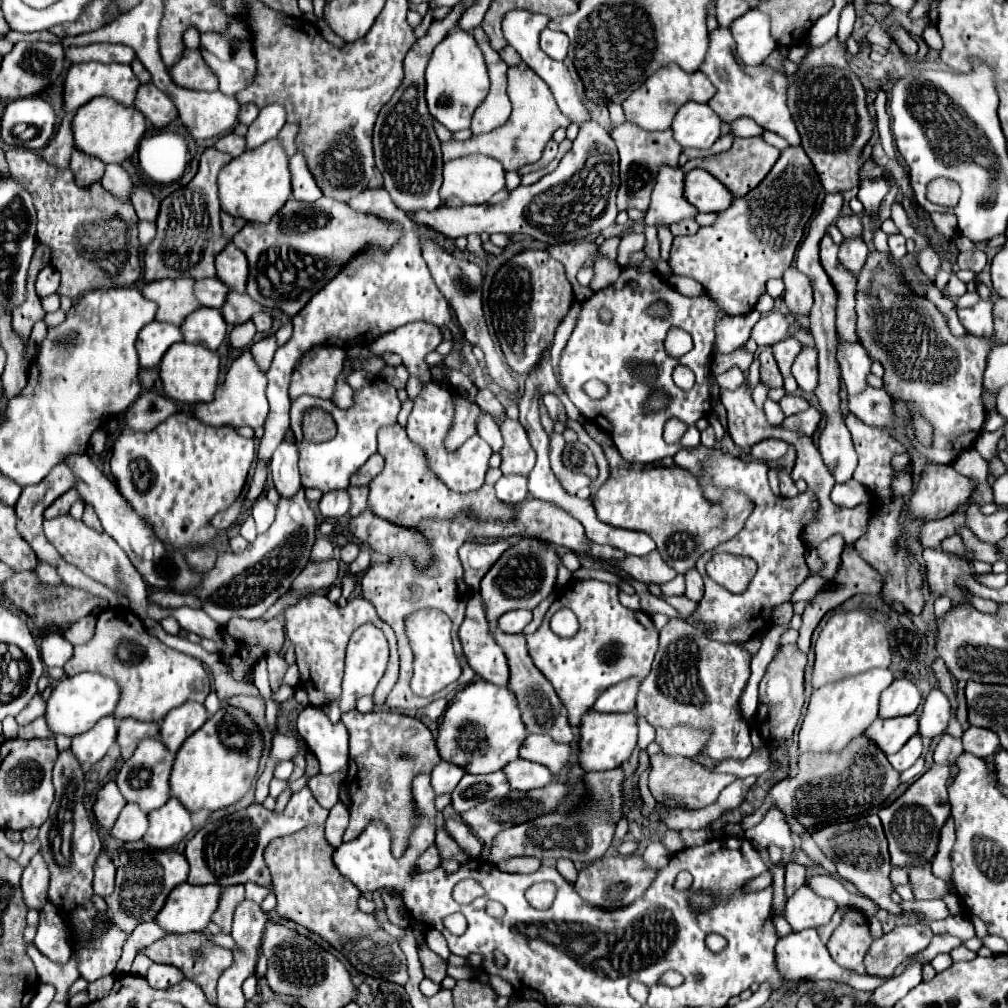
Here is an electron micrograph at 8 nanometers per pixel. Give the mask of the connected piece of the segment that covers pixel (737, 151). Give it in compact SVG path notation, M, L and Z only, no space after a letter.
M734 137L734 143L728 151L722 151L718 155L706 157L706 159L690 159L684 165L684 169L690 171L690 169L700 167L700 169L712 173L718 181L722 181L722 185L726 185L726 189L730 189L730 193L734 197L744 197L748 191L752 191L768 175L768 171L774 167L778 157L780 157L780 151L776 147L764 143L762 137L748 137L748 139Z

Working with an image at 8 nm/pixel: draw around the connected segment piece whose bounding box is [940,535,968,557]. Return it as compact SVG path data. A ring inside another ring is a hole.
M950 535L950 537L946 537L946 539L940 543L940 547L942 547L944 551L960 553L960 555L968 557L968 555L966 555L966 549L964 549L964 543L962 543L962 539L960 539L958 535Z

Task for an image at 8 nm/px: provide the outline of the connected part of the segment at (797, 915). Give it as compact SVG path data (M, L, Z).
M804 885L788 899L784 915L794 931L802 931L808 927L826 925L836 909L838 905L832 899L818 897L808 885Z

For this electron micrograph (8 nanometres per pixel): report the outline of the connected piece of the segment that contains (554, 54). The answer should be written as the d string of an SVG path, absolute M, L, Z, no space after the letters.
M544 29L544 31L540 33L540 49L542 49L548 57L552 57L552 59L556 59L556 61L564 61L564 59L566 59L568 45L570 45L568 37L566 37L564 33L560 33L560 31Z

